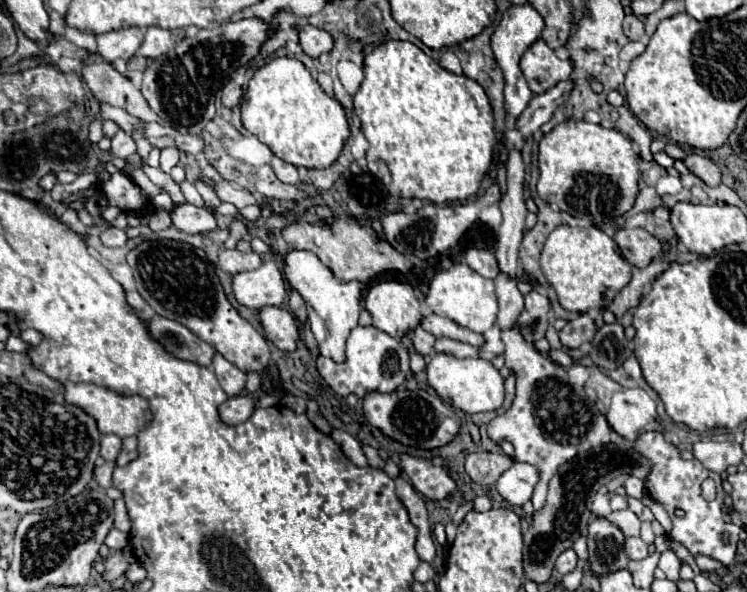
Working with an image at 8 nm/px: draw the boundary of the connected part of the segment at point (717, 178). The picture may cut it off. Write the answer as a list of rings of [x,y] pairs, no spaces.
[[[688,155],[684,159],[684,165],[690,169],[690,173],[694,173],[696,177],[700,177],[708,187],[718,187],[722,183],[720,167],[712,159],[708,159],[708,157]]]

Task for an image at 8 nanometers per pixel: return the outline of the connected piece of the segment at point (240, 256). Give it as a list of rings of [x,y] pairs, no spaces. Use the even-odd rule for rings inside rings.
[[[232,249],[232,251],[222,251],[220,257],[218,257],[218,267],[228,275],[236,275],[236,273],[242,273],[242,271],[252,271],[260,265],[262,265],[262,259],[254,251],[240,253],[240,251]]]

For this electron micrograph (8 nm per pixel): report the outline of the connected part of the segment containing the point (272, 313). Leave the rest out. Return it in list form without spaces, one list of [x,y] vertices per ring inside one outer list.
[[[262,307],[258,309],[258,321],[264,327],[266,337],[282,351],[296,351],[298,343],[298,321],[284,307]]]

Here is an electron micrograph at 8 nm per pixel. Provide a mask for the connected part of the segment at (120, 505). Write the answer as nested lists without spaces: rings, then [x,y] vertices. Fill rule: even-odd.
[[[118,499],[118,501],[116,501],[114,511],[116,511],[114,527],[116,527],[116,529],[120,529],[120,531],[124,531],[124,533],[128,533],[128,531],[130,531],[130,527],[132,527],[132,523],[130,523],[128,509],[126,509],[126,505],[124,505],[124,501],[122,501],[122,499]]]

